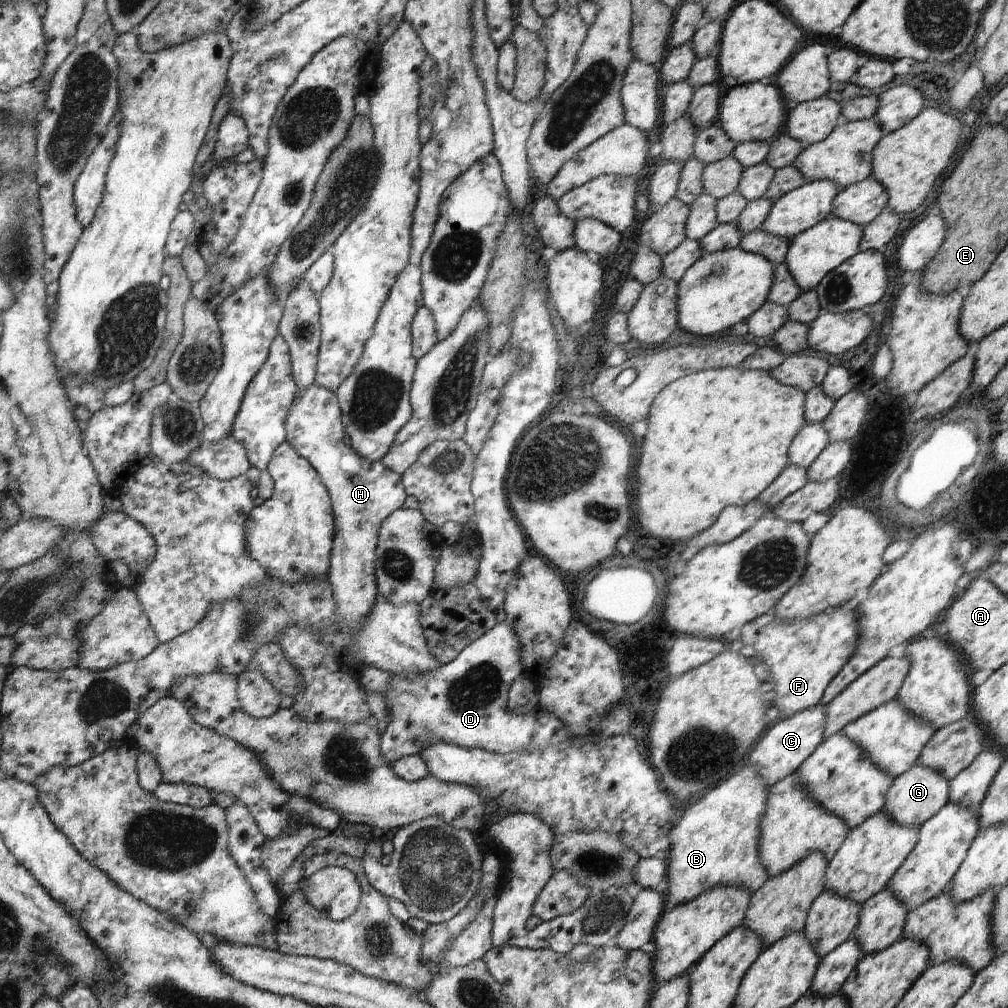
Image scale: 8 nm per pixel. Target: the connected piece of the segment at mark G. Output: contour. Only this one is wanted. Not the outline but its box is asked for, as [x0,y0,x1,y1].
[881,764,949,827]

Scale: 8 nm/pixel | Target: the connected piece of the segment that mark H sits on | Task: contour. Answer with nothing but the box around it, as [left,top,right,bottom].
[285,382,407,631]

